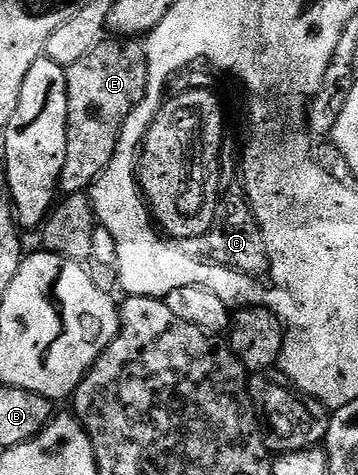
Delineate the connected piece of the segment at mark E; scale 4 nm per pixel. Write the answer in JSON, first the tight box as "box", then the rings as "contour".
{"box":[59,37,148,195],"contour":[[[108,37],[94,45],[86,57],[64,72],[68,94],[66,165],[62,165],[59,190],[64,195],[83,195],[110,165],[126,117],[142,101],[148,84],[148,58],[144,43],[135,38]]]}

